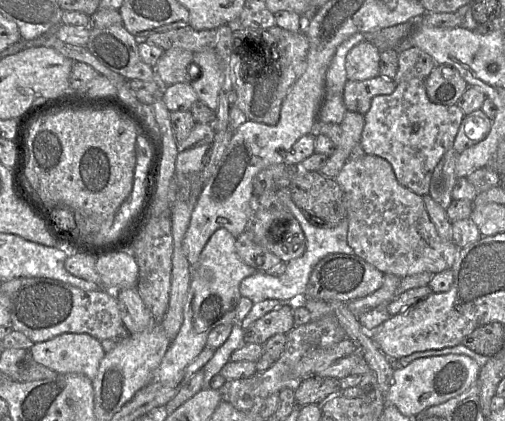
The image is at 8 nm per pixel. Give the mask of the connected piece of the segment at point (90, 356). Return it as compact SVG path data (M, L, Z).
M63 333L34 343L29 349L34 360L58 374L81 374L93 380L105 351L101 341L88 334Z

